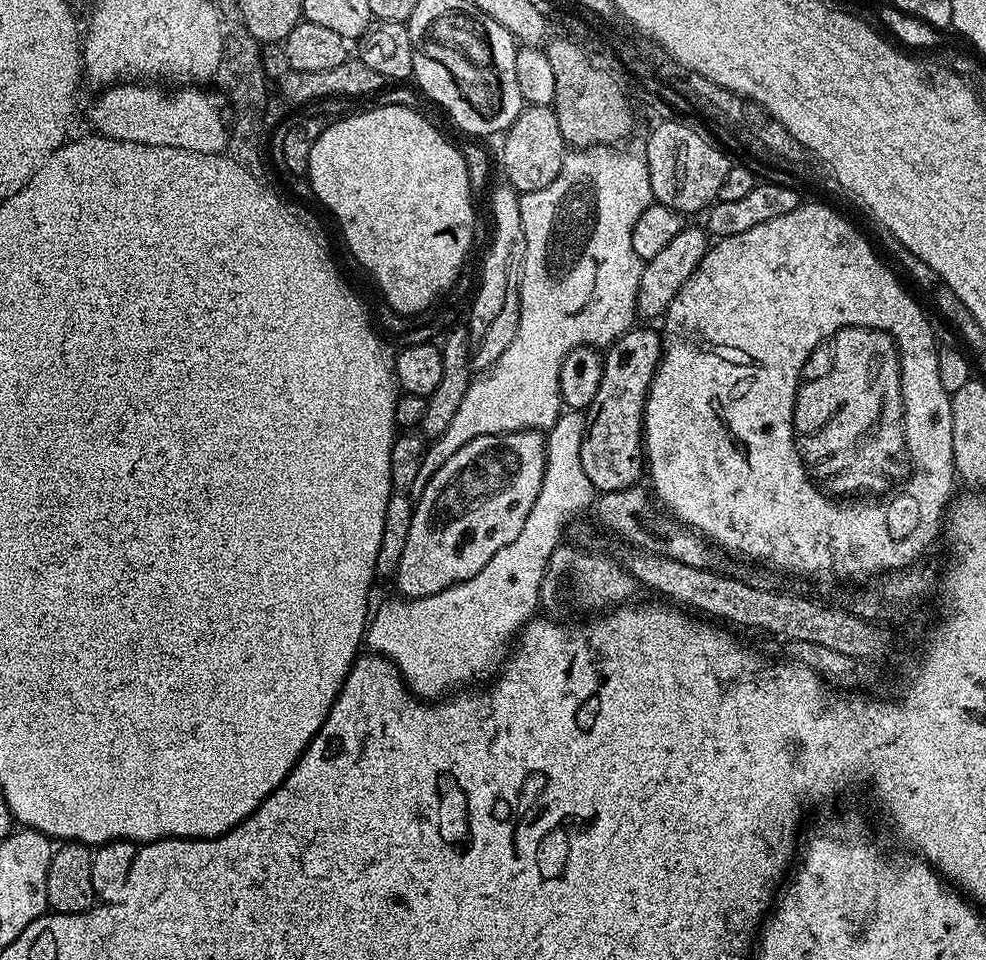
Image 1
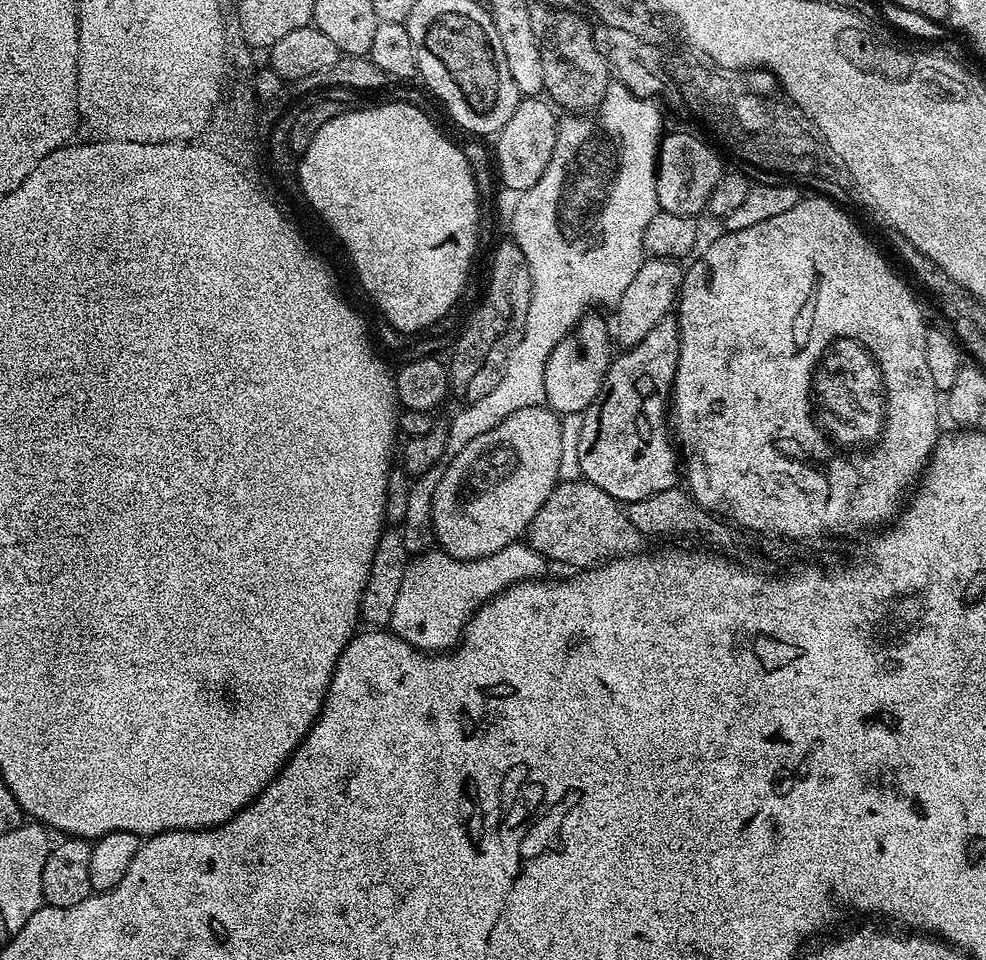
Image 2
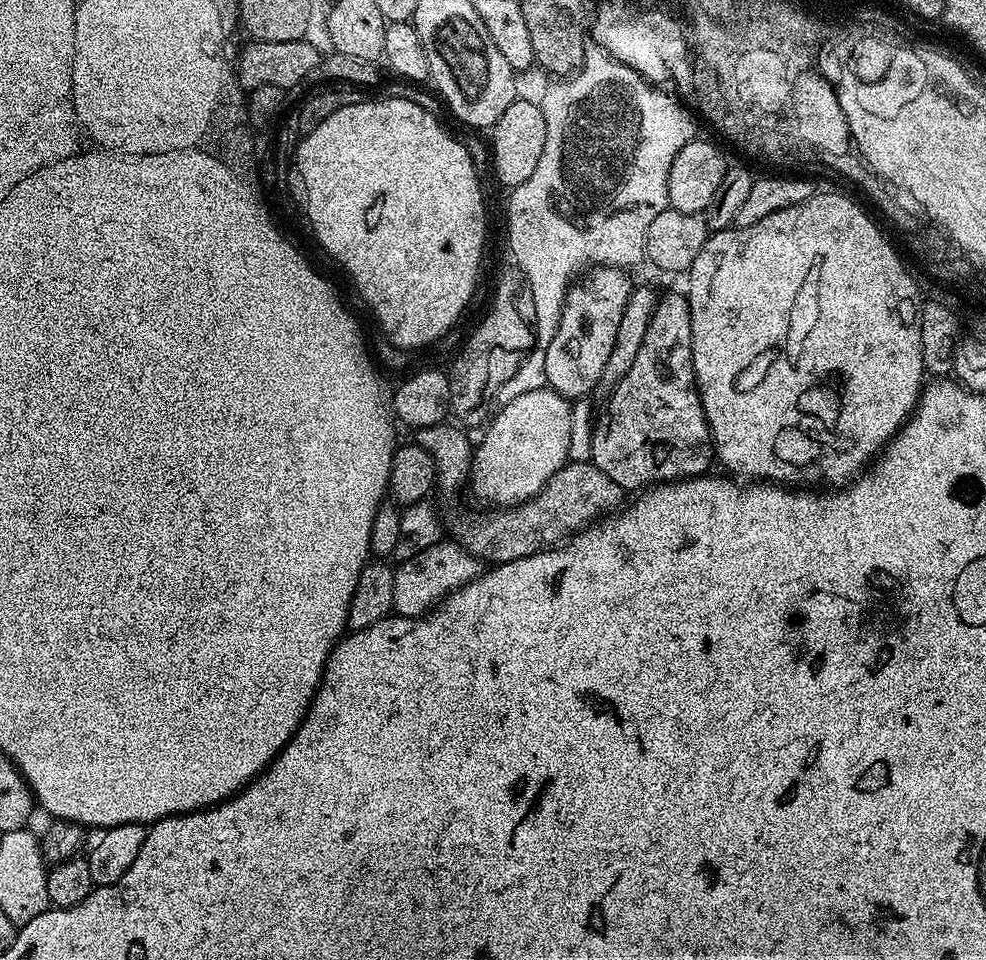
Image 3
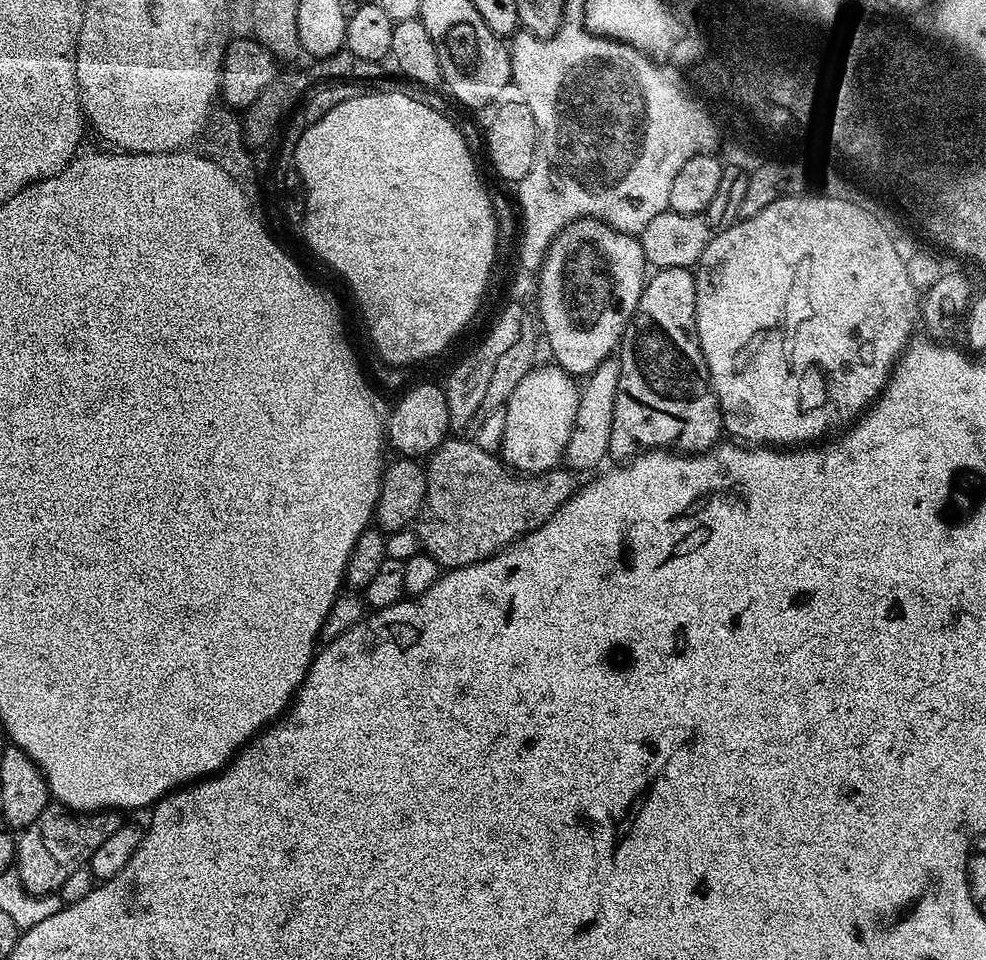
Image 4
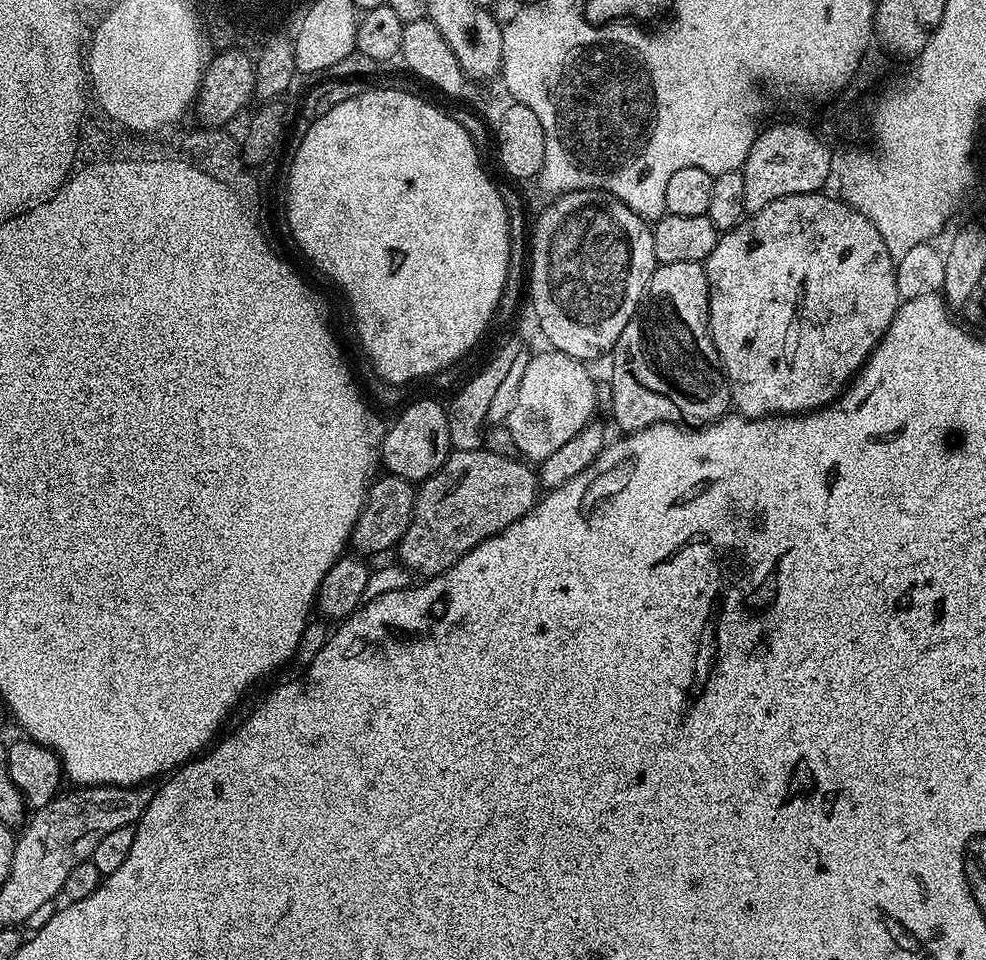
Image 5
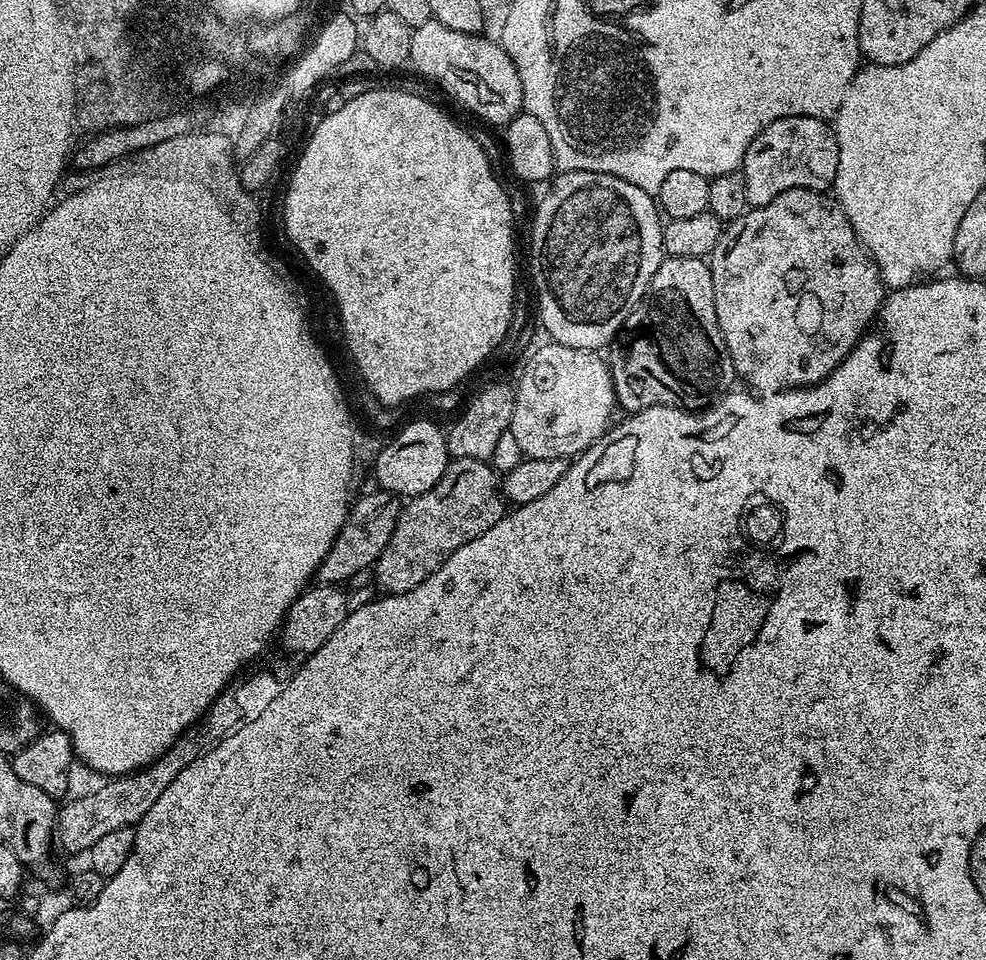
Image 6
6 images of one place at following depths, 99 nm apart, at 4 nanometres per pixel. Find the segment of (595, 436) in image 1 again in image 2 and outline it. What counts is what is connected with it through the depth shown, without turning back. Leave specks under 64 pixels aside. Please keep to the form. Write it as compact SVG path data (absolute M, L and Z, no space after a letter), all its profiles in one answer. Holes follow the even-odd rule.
M672 318L658 322L658 326L654 326L654 330L650 330L650 334L646 334L646 338L642 338L642 342L638 342L638 346L621 351L619 355L613 359L606 370L606 378L602 382L602 390L598 390L598 398L594 398L594 402L590 402L588 409L579 417L582 422L582 430L578 434L578 466L580 467L581 477L589 480L594 486L598 486L598 490L606 490L606 494L610 494L610 498L620 501L621 505L627 506L638 502L642 498L650 498L650 494L662 494L662 490L670 490L671 488L677 487L678 448L674 443L673 437L670 435L670 401L672 398L672 383L674 382L674 374L678 366L679 353L679 323Z

